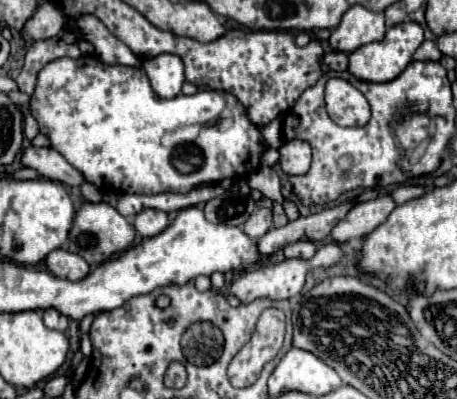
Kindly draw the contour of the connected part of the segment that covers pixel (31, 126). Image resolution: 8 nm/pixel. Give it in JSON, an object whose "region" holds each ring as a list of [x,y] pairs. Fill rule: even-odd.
{"region":[[[24,107],[22,111],[24,111],[24,135],[26,135],[28,141],[32,141],[38,135],[38,123],[32,117],[32,113],[28,111],[28,107]]]}

